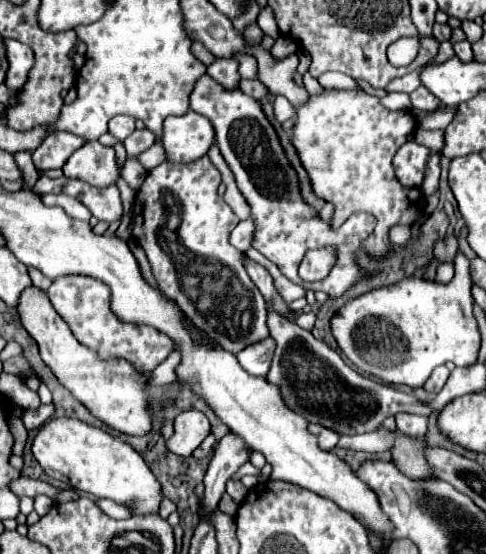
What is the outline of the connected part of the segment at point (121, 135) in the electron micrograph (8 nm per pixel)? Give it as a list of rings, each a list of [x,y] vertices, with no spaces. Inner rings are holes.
[[[115,115],[109,121],[109,133],[115,135],[119,141],[125,141],[135,131],[135,119],[129,115]]]

